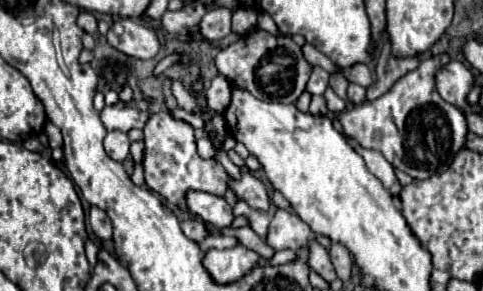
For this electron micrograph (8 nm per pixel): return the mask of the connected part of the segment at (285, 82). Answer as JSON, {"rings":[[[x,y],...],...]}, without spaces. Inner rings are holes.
{"rings":[[[261,29],[251,35],[241,37],[231,43],[227,49],[221,49],[215,57],[215,65],[223,77],[227,77],[235,87],[249,91],[261,101],[277,103],[295,103],[305,91],[305,85],[311,75],[311,65],[305,61],[301,47],[291,37],[273,37]]]}

